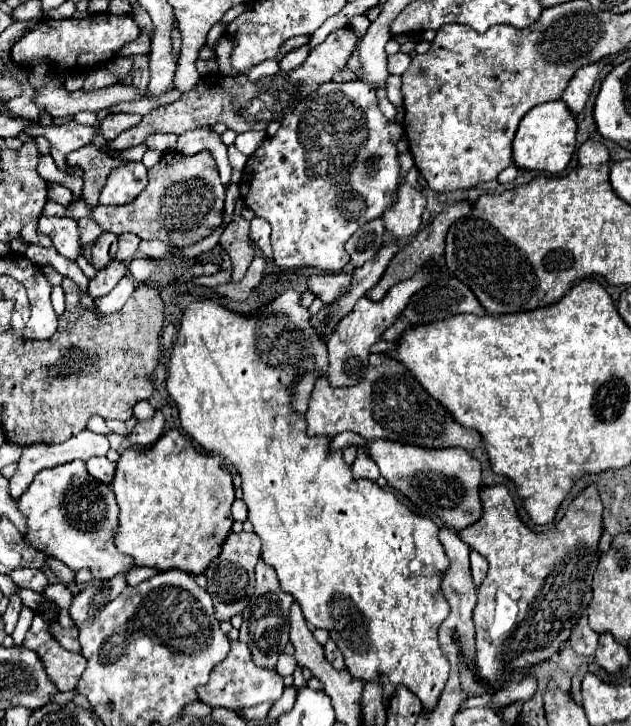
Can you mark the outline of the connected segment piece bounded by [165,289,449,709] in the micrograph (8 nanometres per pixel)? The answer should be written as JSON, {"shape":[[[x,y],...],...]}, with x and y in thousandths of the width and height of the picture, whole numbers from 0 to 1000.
{"shape":[[[464,398],[445,401],[429,415],[429,434],[423,431],[423,426],[417,426],[417,431],[404,428],[398,434],[382,434],[382,431],[372,431],[366,426],[357,426],[341,412],[306,409],[300,404],[277,406],[274,417],[284,423],[287,439],[284,439],[281,472],[274,475],[271,497],[268,497],[268,519],[265,519],[265,530],[261,530],[265,541],[281,555],[284,580],[287,580],[287,588],[293,591],[293,596],[303,599],[325,621],[334,621],[334,624],[347,621],[357,632],[366,635],[366,640],[385,657],[385,690],[391,693],[395,718],[401,720],[401,731],[414,740],[417,773],[436,784],[448,814],[461,817],[474,828],[483,853],[496,864],[521,866],[521,875],[537,888],[537,894],[544,897],[550,924],[559,933],[569,933],[575,938],[597,935],[607,944],[610,963],[620,960],[620,955],[626,952],[629,944],[642,944],[648,952],[655,952],[667,963],[670,974],[683,977],[689,971],[696,955],[702,952],[708,933],[712,933],[712,913],[702,905],[702,899],[696,894],[696,883],[693,883],[693,866],[696,866],[699,855],[712,847],[712,831],[705,828],[705,822],[696,811],[699,795],[712,778],[712,770],[708,770],[708,764],[705,764],[705,759],[693,742],[696,726],[683,715],[651,707],[620,676],[604,674],[597,665],[591,665],[585,660],[559,660],[556,643],[544,635],[544,624],[525,621],[525,605],[528,602],[515,602],[515,599],[490,602],[487,599],[487,583],[483,583],[480,569],[471,569],[461,561],[461,555],[464,555],[461,530],[464,530],[464,522],[471,522],[471,517],[477,517],[477,511],[502,511],[506,519],[515,517],[521,508],[521,494],[518,494],[518,472],[509,464],[509,453],[502,445],[496,445],[490,426],[477,420],[477,406]]]}

